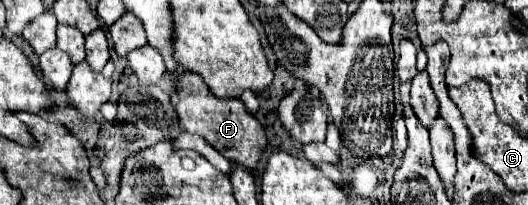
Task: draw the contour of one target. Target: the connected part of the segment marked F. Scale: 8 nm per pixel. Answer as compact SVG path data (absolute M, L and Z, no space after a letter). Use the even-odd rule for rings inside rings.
M185 72L181 76L181 90L177 92L175 110L179 114L181 126L187 132L203 136L227 160L239 162L251 170L257 166L257 162L267 146L267 136L265 136L265 130L259 124L259 120L247 112L247 108L243 106L241 100L237 100L237 98L221 100L207 88L207 84L201 80L199 74Z

